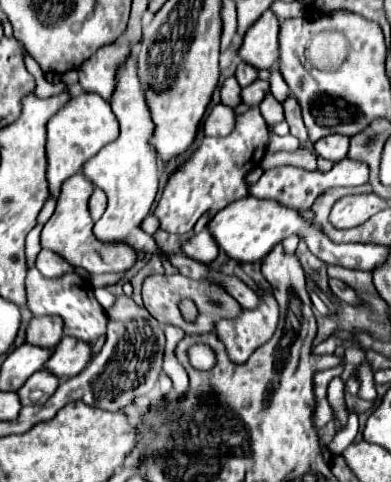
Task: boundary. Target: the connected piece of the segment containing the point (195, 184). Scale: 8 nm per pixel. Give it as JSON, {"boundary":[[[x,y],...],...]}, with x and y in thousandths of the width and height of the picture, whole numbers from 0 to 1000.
{"boundary":[[[660,222],[609,234],[604,263],[583,284],[527,284],[471,346],[435,367],[419,392],[419,405],[394,438],[394,446],[409,454],[409,475],[450,488],[486,483],[517,446],[547,450],[593,417],[634,409],[629,363],[665,342],[670,326],[680,322],[680,305],[685,259]]]}

